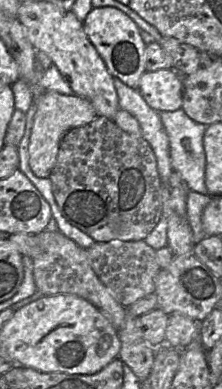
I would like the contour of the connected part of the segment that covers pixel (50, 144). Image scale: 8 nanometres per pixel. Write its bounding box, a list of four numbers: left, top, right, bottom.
[28,91,97,178]

